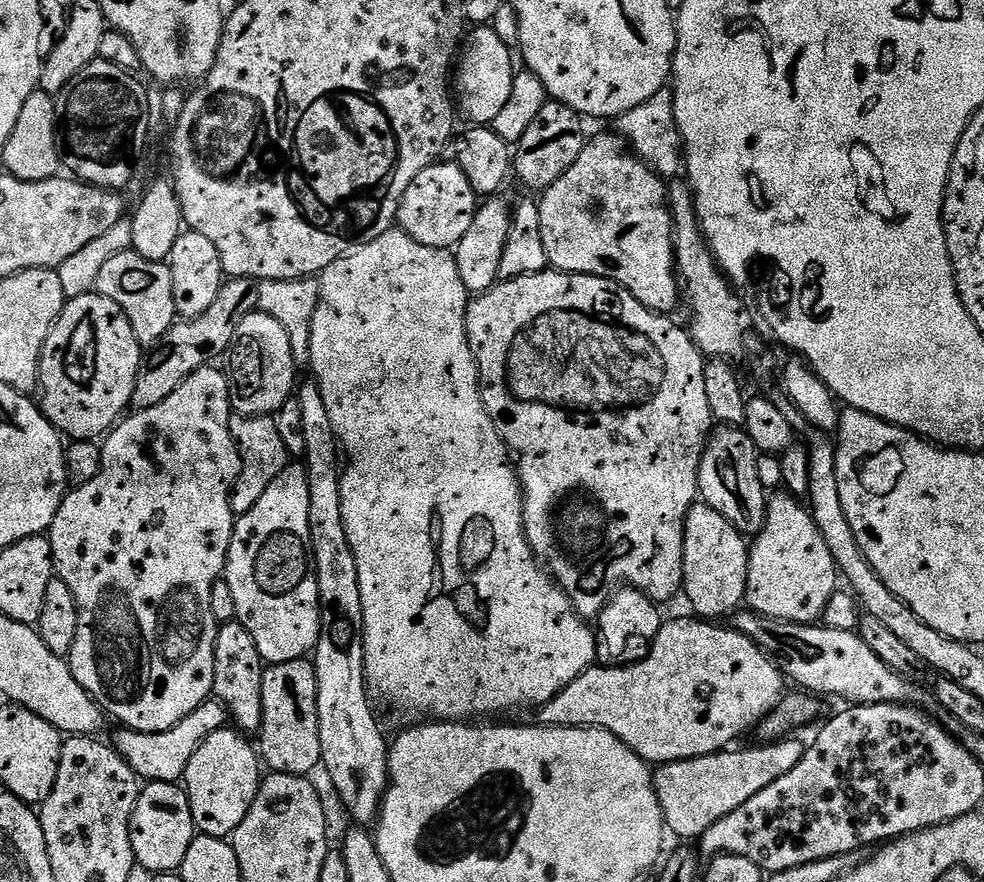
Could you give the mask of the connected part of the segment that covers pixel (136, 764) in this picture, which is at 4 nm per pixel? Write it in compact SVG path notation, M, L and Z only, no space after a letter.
M209 698L205 700L194 714L186 714L178 726L170 726L165 732L135 732L127 726L121 727L120 733L114 739L114 747L117 754L127 761L128 765L136 771L136 775L145 781L166 782L174 784L183 781L186 774L186 766L190 766L190 758L198 754L198 746L210 738L218 729L229 723L227 704L221 703L219 699Z

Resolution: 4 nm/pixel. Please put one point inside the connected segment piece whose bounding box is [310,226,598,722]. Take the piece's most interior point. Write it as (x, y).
(460, 622)

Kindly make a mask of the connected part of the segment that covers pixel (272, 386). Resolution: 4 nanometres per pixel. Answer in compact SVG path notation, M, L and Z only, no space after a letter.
M257 310L242 318L242 326L238 326L238 334L226 353L227 360L232 406L241 417L272 416L286 401L293 399L298 367L291 353L290 334L286 326L270 314Z

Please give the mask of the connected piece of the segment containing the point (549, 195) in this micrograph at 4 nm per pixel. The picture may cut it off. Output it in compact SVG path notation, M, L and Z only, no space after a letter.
M615 131L612 132L604 132L601 136L594 137L593 140L591 137L585 143L582 154L578 154L578 162L574 162L574 166L570 166L570 170L566 170L566 174L562 174L562 178L558 178L558 182L554 182L554 186L543 189L541 196L544 197L539 197L538 203L540 217L542 218L542 242L546 246L548 263L553 269L561 272L577 272L587 276L601 276L607 280L618 282L623 288L628 288L630 294L634 294L634 298L638 298L647 308L668 314L673 311L671 308L676 304L676 296L678 300L682 292L682 285L676 274L676 245L674 243L672 210L668 207L668 189L665 181L649 165L645 164L639 155L630 151L624 137Z

